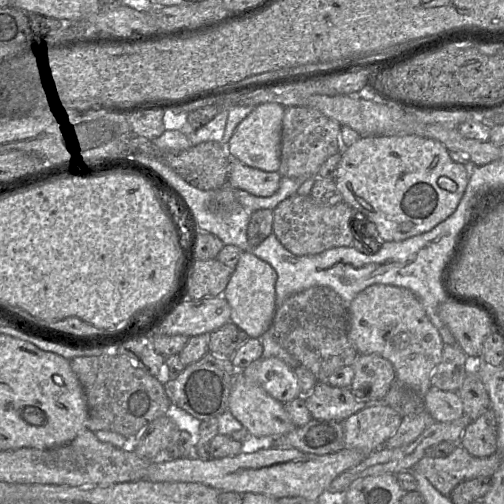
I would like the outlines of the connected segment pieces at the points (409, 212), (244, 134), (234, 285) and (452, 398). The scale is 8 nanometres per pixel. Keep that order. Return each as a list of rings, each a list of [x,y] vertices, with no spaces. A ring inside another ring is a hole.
[[[418,135],[360,136],[353,144],[341,151],[341,158],[337,166],[335,179],[333,180],[336,183],[337,189],[341,193],[342,201],[346,202],[355,211],[355,213],[360,214],[359,216],[356,216],[358,221],[362,220],[364,224],[371,224],[372,222],[378,233],[378,240],[389,242],[402,241],[412,236],[427,232],[449,217],[455,211],[467,187],[468,172],[464,164],[452,161],[446,147],[435,139]]]
[[[274,102],[255,106],[251,113],[238,124],[227,144],[227,153],[230,158],[262,171],[278,171],[283,112],[284,107]]]
[[[243,252],[223,292],[231,308],[230,321],[250,338],[260,338],[271,326],[276,309],[275,282],[277,274],[265,261],[251,252]]]
[[[430,387],[423,399],[425,410],[436,422],[451,422],[463,416],[463,404],[458,392]]]

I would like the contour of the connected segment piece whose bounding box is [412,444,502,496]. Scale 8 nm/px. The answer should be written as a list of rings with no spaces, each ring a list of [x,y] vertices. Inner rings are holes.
[[[457,444],[455,449],[446,457],[425,455],[414,465],[412,470],[424,475],[442,495],[449,496],[453,488],[464,480],[476,477],[492,477],[499,468],[501,461],[502,457],[499,452],[495,451],[487,457],[476,457],[469,454],[460,444]]]

